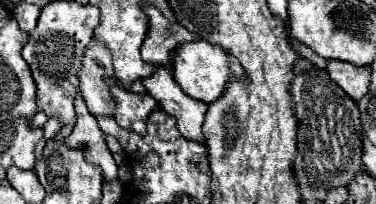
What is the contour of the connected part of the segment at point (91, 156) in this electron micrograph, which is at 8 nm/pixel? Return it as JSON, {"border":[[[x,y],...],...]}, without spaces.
{"border":[[[76,96],[76,126],[74,132],[64,140],[70,148],[84,146],[84,156],[92,164],[98,164],[104,172],[104,180],[116,178],[116,162],[104,142],[104,132],[98,128],[96,118],[88,112],[82,96]]]}

